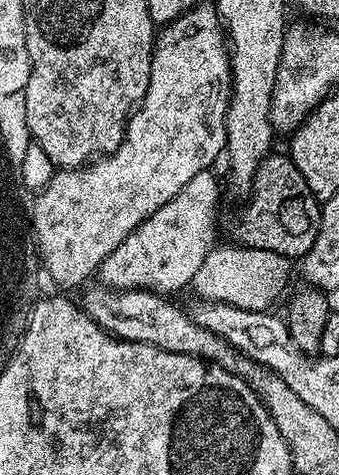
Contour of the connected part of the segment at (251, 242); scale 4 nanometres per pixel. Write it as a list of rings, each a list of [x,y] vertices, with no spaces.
[[[270,153],[268,158],[261,161],[257,174],[254,175],[251,183],[253,199],[245,206],[245,211],[241,214],[241,219],[237,222],[233,234],[238,243],[251,249],[267,249],[271,252],[279,253],[292,260],[304,258],[307,252],[311,252],[311,244],[315,244],[315,236],[319,236],[319,224],[321,223],[322,203],[307,188],[307,180],[303,180],[303,172],[295,168],[293,159],[284,153]]]

